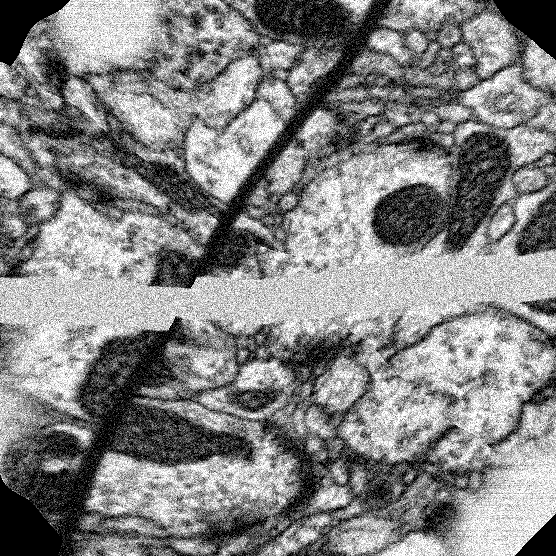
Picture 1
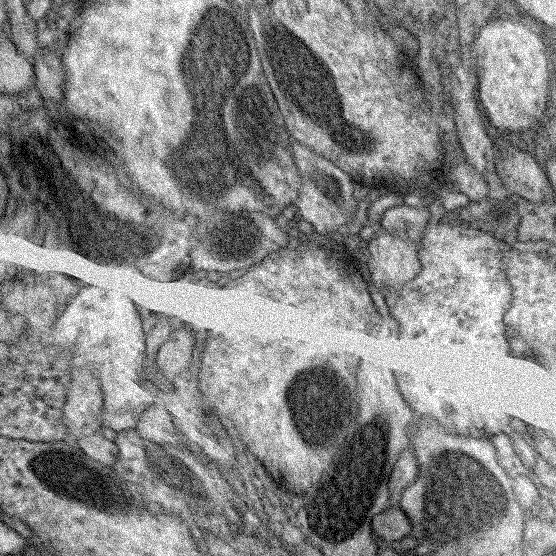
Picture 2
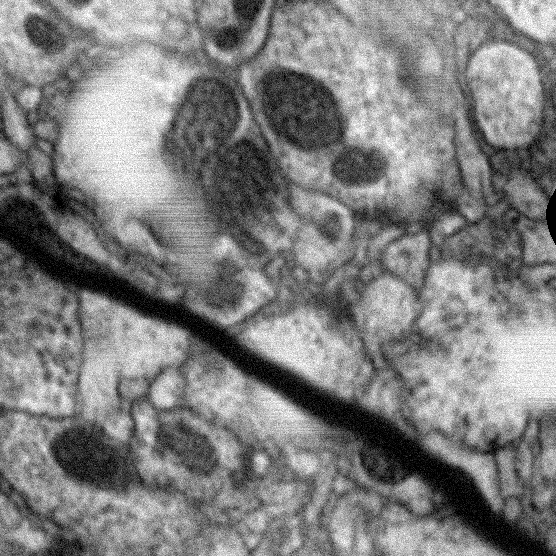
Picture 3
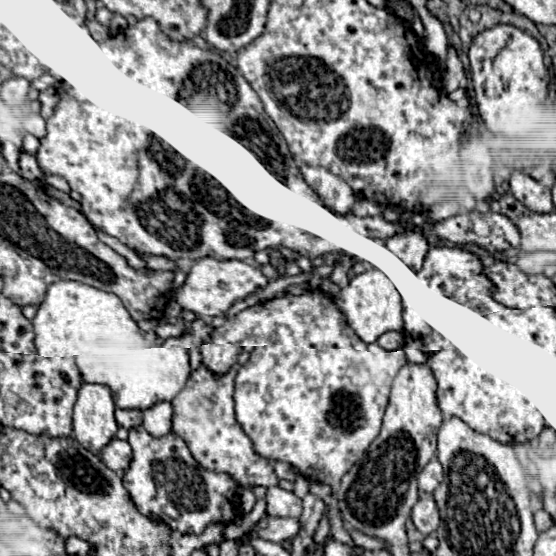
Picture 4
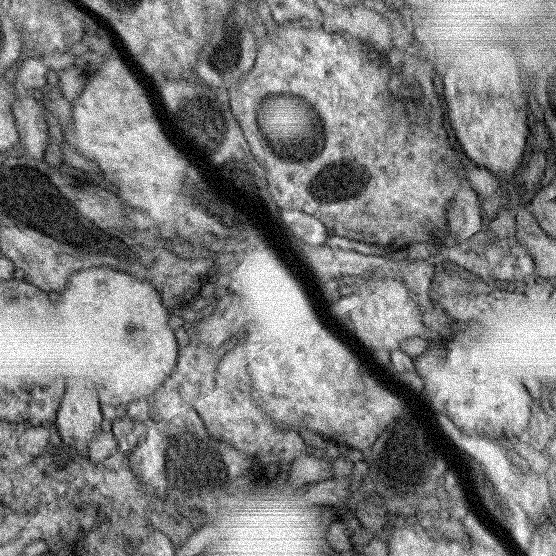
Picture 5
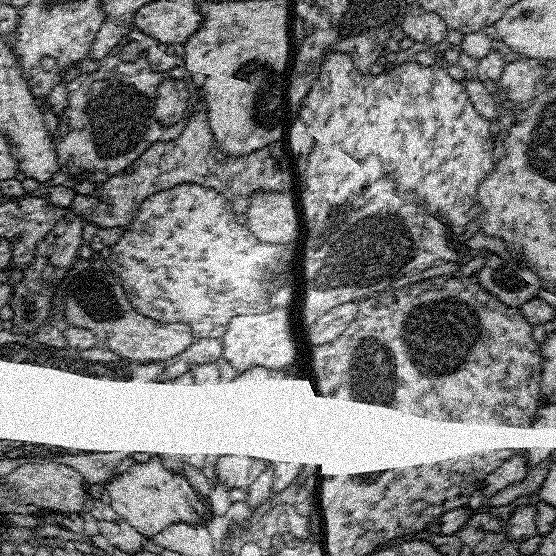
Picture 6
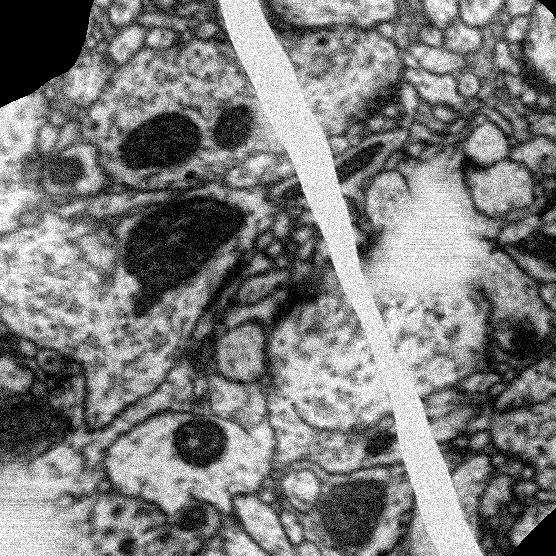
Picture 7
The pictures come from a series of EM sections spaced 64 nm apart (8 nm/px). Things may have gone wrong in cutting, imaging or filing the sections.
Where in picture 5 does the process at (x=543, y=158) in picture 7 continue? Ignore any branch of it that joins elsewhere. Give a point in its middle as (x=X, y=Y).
(x=541, y=428)

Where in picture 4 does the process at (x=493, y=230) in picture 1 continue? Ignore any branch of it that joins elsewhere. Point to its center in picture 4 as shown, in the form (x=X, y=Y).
(x=431, y=476)

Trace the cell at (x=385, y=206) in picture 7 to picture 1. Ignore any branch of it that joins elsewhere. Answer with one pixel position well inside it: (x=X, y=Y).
(x=337, y=390)

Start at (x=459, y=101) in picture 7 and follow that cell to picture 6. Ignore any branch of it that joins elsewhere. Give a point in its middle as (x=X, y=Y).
(x=308, y=555)

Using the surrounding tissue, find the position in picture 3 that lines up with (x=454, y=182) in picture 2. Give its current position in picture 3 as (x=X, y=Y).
(x=452, y=202)

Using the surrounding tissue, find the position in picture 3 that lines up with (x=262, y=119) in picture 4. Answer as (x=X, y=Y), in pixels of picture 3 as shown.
(x=259, y=145)

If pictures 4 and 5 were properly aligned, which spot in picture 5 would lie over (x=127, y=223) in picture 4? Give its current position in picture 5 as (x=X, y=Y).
(x=175, y=203)

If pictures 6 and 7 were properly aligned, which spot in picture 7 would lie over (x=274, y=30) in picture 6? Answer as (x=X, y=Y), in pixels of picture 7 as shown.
(x=162, y=467)

